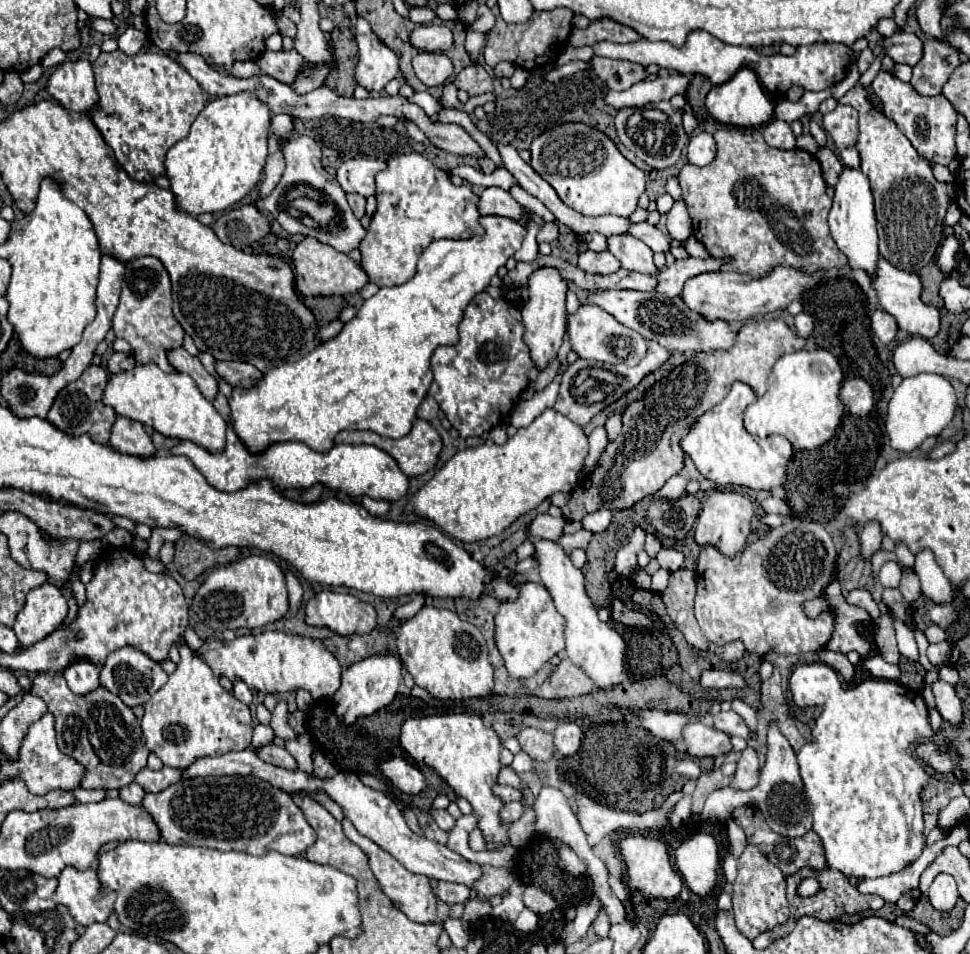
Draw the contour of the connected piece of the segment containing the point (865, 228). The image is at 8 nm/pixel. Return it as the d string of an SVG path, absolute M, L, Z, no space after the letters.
M844 167L838 175L838 183L834 187L832 209L830 209L830 231L840 251L846 253L850 267L864 269L868 275L876 271L878 261L878 231L876 231L876 215L874 215L874 201L870 193L868 177L860 169Z

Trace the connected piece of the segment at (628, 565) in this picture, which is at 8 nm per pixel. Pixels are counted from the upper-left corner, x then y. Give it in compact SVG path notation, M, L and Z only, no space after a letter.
M634 527L630 543L618 549L618 553L616 553L616 565L614 565L614 571L618 575L630 577L630 569L636 565L638 553L644 549L644 537L646 537L646 533L640 527Z

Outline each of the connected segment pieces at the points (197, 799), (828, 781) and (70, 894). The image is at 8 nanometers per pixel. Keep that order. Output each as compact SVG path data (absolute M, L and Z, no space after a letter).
M200 777L184 779L160 793L146 793L142 801L144 809L154 817L160 827L162 839L174 845L200 845L218 851L244 851L250 855L262 855L278 851L282 855L304 855L316 841L316 831L304 819L300 807L292 801L290 793L272 787L256 777Z
M826 663L798 665L790 677L790 691L796 707L822 707L822 715L816 719L812 729L812 741L796 753L796 759L806 797L812 805L812 829L824 843L828 867L838 869L850 881L860 881L866 877L876 879L892 875L914 863L924 849L920 791L926 787L930 777L914 757L912 745L934 735L928 723L924 699L918 693L886 679L870 679L844 691L838 681L838 673Z
M66 867L58 877L54 901L66 905L70 915L86 927L96 921L106 921L114 911L116 893L110 891L100 897L100 889L100 879L94 869L78 871L74 867Z

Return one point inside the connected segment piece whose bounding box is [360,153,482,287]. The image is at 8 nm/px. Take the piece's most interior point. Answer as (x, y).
(417, 204)

